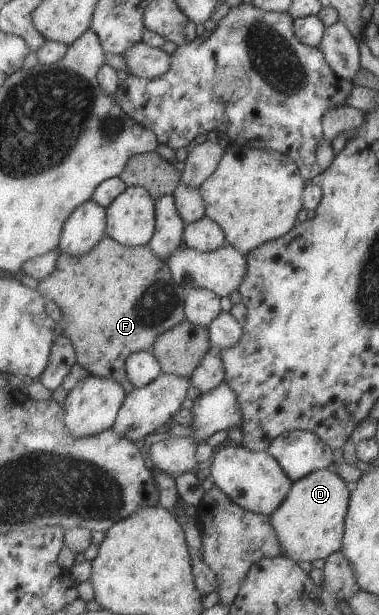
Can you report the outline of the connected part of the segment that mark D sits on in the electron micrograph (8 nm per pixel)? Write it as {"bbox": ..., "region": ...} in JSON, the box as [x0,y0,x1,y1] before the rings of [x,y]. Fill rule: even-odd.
{"bbox":[272,469,351,562],"region":[[[327,469],[310,472],[303,479],[292,481],[289,496],[272,514],[284,554],[292,561],[311,562],[327,558],[332,552],[339,551],[344,538],[344,516],[348,510],[351,492],[336,473]]]}

